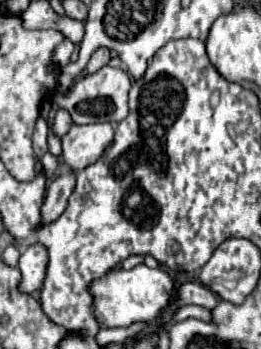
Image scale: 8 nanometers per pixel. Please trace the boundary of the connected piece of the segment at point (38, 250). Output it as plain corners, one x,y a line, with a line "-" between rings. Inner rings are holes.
42,244
28,246
18,262
18,268
22,272
22,280
18,284
18,290
22,294
32,294
42,288
44,276
46,276
46,266
48,266
48,254

